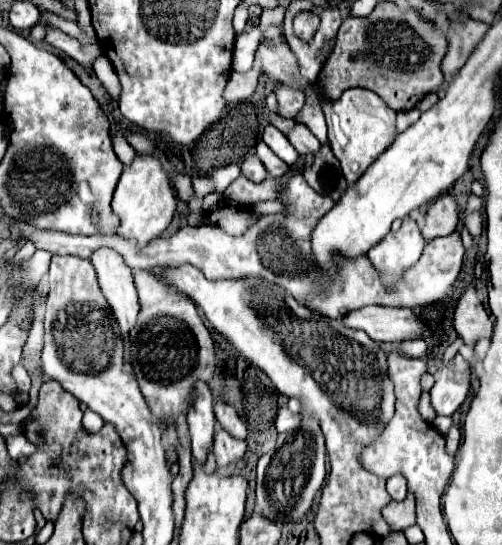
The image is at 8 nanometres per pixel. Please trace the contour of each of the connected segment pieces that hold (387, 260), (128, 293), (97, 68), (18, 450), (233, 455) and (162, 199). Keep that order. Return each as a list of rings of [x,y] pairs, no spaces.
[[[404,218],[398,232],[386,234],[386,238],[368,250],[368,260],[378,270],[380,280],[392,288],[402,274],[414,266],[426,246],[418,224],[412,218]]]
[[[98,248],[90,256],[90,262],[98,274],[100,288],[120,324],[120,330],[130,332],[138,316],[138,294],[134,288],[132,270],[112,248]]]
[[[98,57],[94,61],[92,69],[108,94],[118,100],[121,94],[121,85],[110,60],[106,57]]]
[[[16,432],[16,434],[8,436],[6,438],[6,446],[8,446],[8,454],[10,454],[12,460],[18,460],[20,454],[28,456],[28,454],[32,454],[36,450],[36,446],[32,442],[28,442],[22,432]]]
[[[218,428],[216,436],[214,436],[212,452],[216,456],[218,466],[230,466],[230,464],[244,458],[246,442],[240,442],[240,440],[232,438],[228,432],[224,432],[224,428]]]
[[[138,154],[138,158],[128,168],[124,168],[114,190],[112,212],[120,220],[116,234],[128,240],[134,240],[138,248],[146,246],[150,240],[158,238],[168,228],[176,212],[176,192],[166,170],[162,168],[156,156]]]

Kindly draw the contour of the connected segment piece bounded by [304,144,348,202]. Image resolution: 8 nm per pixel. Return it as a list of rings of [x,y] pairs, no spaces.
[[[326,144],[322,146],[320,158],[314,158],[314,168],[304,170],[304,178],[318,194],[330,196],[334,202],[340,200],[348,186],[346,178],[340,172],[340,162]]]

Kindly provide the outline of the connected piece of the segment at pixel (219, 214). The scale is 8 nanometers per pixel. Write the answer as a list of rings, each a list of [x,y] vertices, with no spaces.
[[[222,200],[208,212],[208,226],[218,226],[230,236],[242,236],[260,216],[238,202]]]

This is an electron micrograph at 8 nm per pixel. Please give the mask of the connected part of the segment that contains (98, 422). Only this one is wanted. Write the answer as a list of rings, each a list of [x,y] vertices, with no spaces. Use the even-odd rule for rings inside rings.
[[[86,409],[84,411],[84,428],[88,430],[88,432],[98,432],[100,428],[102,428],[102,418],[96,414],[96,412],[92,412],[90,409]]]

